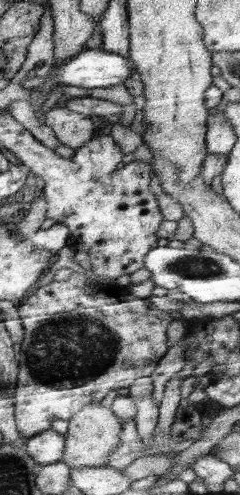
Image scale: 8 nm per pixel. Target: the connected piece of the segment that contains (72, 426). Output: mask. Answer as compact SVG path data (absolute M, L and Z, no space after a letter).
M92 403L82 407L78 414L69 419L66 432L65 456L62 461L73 467L105 467L111 452L118 447L122 430L121 420L111 411L111 408Z

